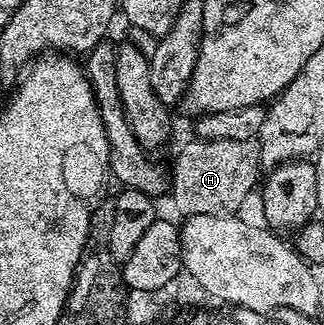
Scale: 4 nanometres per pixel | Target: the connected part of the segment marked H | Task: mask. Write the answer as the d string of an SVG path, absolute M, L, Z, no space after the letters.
M190 140L179 150L175 158L175 167L169 170L169 198L175 201L175 206L181 215L190 216L200 214L201 216L221 217L223 215L234 215L243 206L243 201L251 194L251 189L256 189L260 181L261 163L259 160L259 147L254 141L245 140Z

